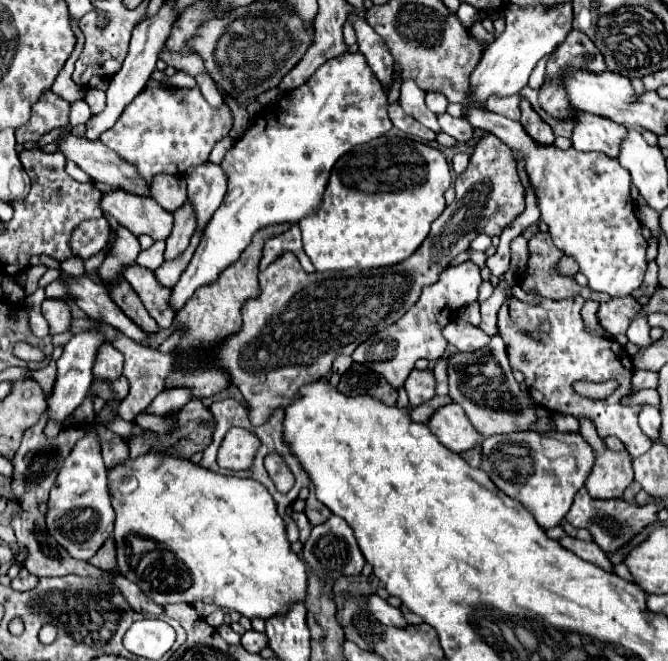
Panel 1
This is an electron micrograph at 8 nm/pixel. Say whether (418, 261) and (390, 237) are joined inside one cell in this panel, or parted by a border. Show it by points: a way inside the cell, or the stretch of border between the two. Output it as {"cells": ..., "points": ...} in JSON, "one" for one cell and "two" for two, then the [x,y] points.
{"cells":"two","points":[[319,272],[357,268],[380,268],[405,261],[425,241],[425,238],[429,235],[431,224],[443,213],[446,205]]}

